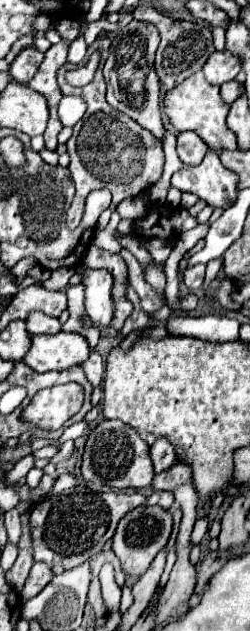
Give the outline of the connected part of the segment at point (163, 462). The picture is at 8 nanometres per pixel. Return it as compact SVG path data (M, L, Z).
M162 435L156 437L156 441L154 441L152 449L150 449L150 455L152 455L152 461L154 461L156 473L172 467L178 461L174 445L170 443L170 439L162 439Z

